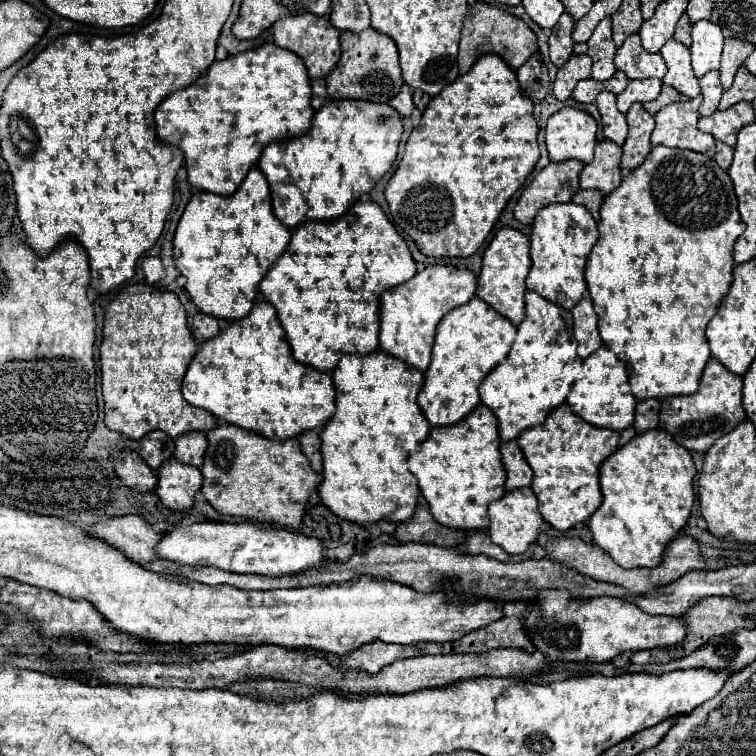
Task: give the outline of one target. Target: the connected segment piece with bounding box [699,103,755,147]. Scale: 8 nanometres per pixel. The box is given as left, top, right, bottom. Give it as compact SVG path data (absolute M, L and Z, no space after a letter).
M735 103L725 111L715 111L711 117L701 117L699 129L703 133L709 133L715 139L727 143L729 147L733 147L741 127L745 127L753 121L755 121L755 117L753 117L751 103Z

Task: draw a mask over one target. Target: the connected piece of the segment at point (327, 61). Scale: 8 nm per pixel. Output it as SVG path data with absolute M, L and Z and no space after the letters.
M305 13L305 15L291 15L291 17L283 17L273 25L273 41L275 45L293 51L295 55L299 55L309 71L311 79L321 79L327 77L333 67L337 65L339 57L341 57L341 47L339 47L339 31L331 25L331 21L327 17L315 17L313 13Z

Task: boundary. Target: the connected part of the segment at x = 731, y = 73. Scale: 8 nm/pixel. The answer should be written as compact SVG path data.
M725 39L723 57L721 57L721 83L723 89L729 89L735 77L735 71L743 65L743 61L749 57L749 53L755 49L755 45L741 41L741 39Z

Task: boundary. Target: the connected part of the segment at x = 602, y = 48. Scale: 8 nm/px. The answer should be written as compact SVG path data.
M611 17L603 19L591 39L587 41L589 49L587 55L593 59L593 79L597 81L607 81L615 75L615 65L613 65L613 57L615 57L615 43L611 37Z

